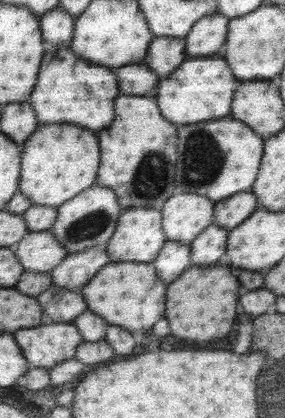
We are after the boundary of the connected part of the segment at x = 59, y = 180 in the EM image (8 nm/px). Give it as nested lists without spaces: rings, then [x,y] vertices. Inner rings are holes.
[[[43,124],[22,144],[18,190],[35,205],[58,208],[96,183],[99,169],[97,133],[71,124]]]

